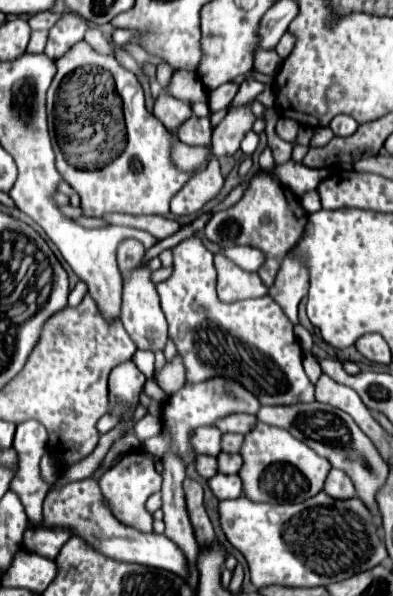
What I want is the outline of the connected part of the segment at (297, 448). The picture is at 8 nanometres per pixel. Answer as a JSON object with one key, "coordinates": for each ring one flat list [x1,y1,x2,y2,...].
{"coordinates":[[256,423,248,435,244,435,244,447,240,449,244,459,238,475,244,483,244,497,260,503,302,503,322,491,328,471,332,469,328,459,316,455,308,445,294,439,288,431,264,423]]}

